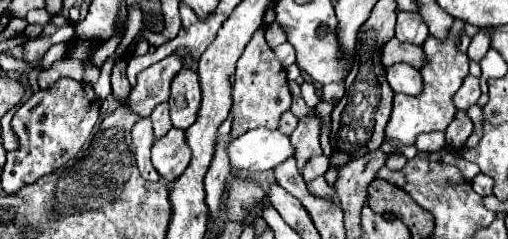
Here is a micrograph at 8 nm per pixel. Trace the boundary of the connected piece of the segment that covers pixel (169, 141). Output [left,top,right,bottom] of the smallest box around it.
[152,128,192,182]

